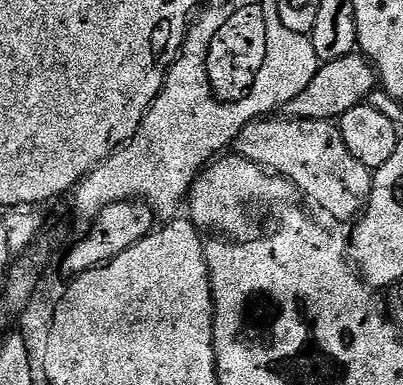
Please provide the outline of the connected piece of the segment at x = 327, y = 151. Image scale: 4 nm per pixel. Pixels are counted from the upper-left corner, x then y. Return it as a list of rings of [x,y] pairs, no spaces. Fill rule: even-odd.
[[[261,117],[247,123],[236,138],[235,154],[287,179],[326,214],[349,221],[359,217],[370,201],[373,172],[346,149],[339,126],[327,119],[276,118],[280,117]]]

